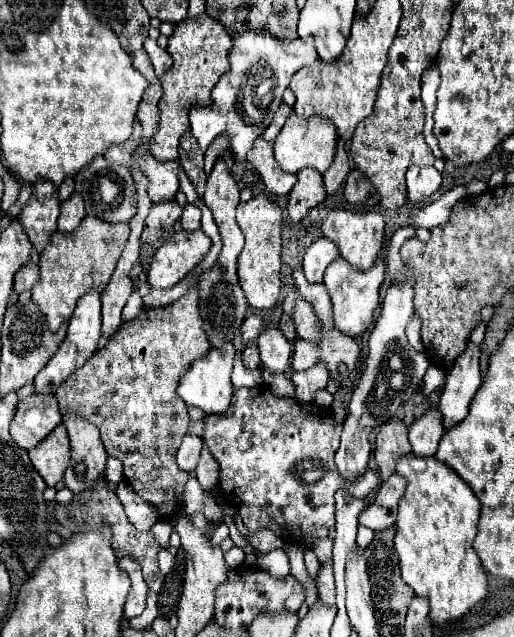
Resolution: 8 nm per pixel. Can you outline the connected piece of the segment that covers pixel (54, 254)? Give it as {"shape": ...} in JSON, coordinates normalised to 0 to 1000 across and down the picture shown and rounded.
{"shape":[[[165,341],[142,366],[103,369],[95,388],[76,403],[80,438],[60,454],[64,476],[76,479],[80,491],[91,498],[95,516],[111,520],[126,504],[138,501],[146,476],[169,457],[200,457],[220,432],[224,413],[251,372],[247,350],[204,350],[189,341]]]}

